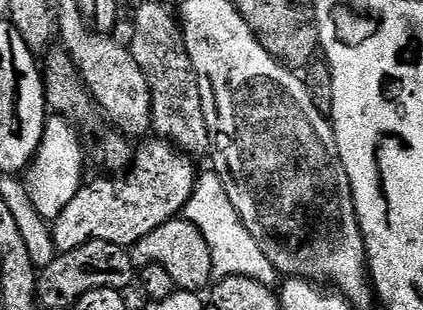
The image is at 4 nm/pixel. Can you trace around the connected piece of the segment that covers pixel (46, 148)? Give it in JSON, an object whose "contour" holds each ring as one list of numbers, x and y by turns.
{"contour":[[54,115,47,120,42,144,28,171,34,176,28,181,31,201,45,221,58,219,83,184,84,153,78,135,79,130,64,117]]}

